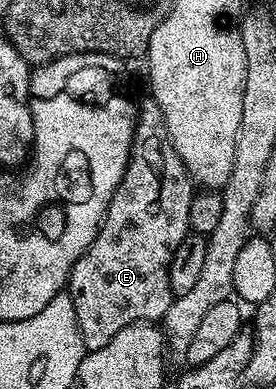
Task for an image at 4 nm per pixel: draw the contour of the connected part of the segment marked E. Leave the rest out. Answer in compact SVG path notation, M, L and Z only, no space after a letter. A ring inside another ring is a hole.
M146 98L138 108L138 125L134 127L134 141L130 147L130 161L124 170L124 178L108 206L102 225L88 250L72 266L68 291L76 310L76 322L80 326L80 338L86 352L104 350L124 326L163 319L175 294L168 282L168 266L176 248L190 232L188 210L192 210L192 198L196 185L191 180L180 154L172 146L160 114L160 106L152 98Z

